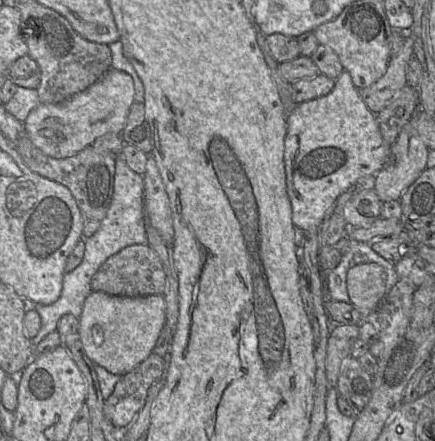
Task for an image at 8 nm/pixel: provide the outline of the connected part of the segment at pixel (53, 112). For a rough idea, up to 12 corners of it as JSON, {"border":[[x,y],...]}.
{"border":[[110,68],[86,90],[23,122],[47,156],[121,134],[132,77]]}

